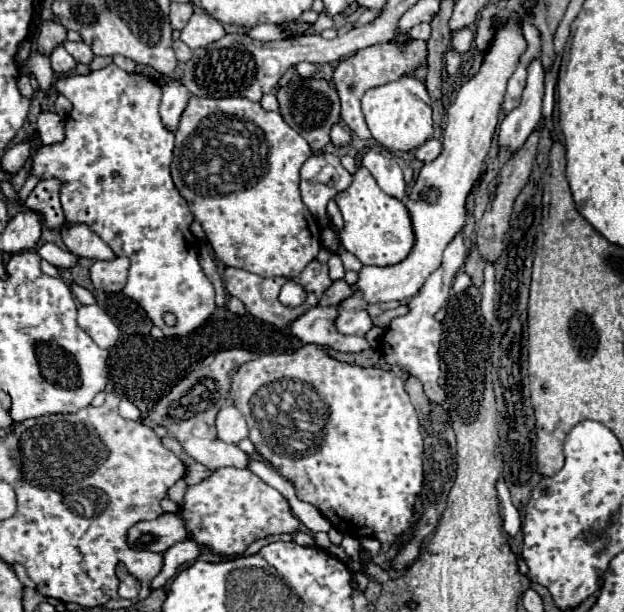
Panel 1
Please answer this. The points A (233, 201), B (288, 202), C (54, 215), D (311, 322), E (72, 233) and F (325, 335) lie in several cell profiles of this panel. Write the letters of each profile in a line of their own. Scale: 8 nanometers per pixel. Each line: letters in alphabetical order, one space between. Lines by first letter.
A B
C
D F
E

